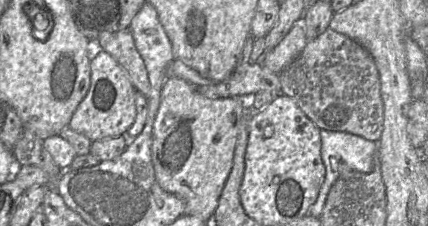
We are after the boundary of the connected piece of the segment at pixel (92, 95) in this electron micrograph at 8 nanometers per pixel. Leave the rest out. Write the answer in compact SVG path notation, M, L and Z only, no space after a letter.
M101 51L90 61L90 86L73 113L69 127L92 142L119 137L127 132L136 118L136 88L127 72L107 52Z

